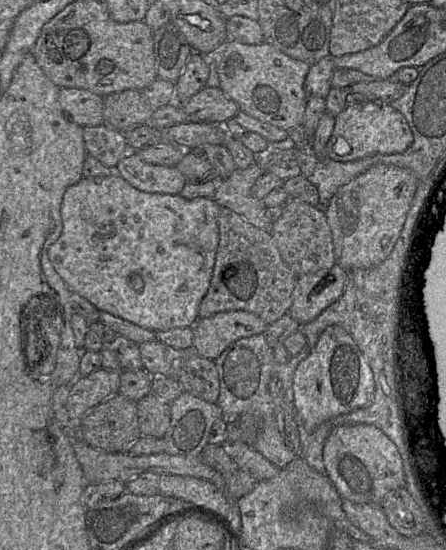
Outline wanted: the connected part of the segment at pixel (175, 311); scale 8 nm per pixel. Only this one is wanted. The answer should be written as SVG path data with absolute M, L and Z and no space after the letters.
M115 172L103 178L83 177L63 194L62 232L48 248L48 257L70 291L88 300L100 312L154 332L193 327L199 319L199 305L209 288L215 264L219 210L213 197L187 199L180 194L143 192Z

